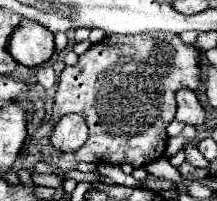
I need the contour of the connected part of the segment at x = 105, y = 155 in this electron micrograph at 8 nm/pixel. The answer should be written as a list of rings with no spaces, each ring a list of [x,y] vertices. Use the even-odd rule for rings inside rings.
[[[176,33],[106,35],[80,55],[74,67],[64,67],[54,95],[52,117],[34,133],[34,141],[24,145],[22,167],[34,171],[34,161],[38,159],[54,163],[60,169],[74,169],[78,161],[144,167],[160,159],[166,151],[166,127],[176,113],[174,91],[180,87],[194,91],[200,79],[198,49],[184,45]],[[68,113],[84,115],[90,131],[88,141],[78,151],[64,153],[50,143],[50,133]]]

